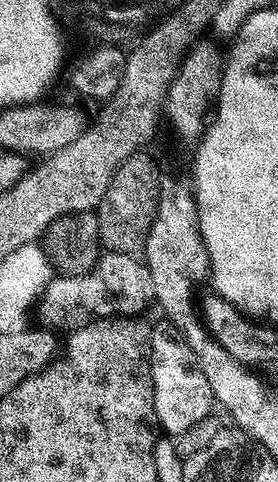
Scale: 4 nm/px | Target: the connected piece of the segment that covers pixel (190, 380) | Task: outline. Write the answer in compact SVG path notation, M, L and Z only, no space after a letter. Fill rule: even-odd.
M169 320L154 322L150 327L150 371L154 385L154 417L167 435L184 432L199 420L211 417L210 405L215 405L214 393L198 367L198 357L182 337L177 326ZM162 402L166 406L162 406Z

